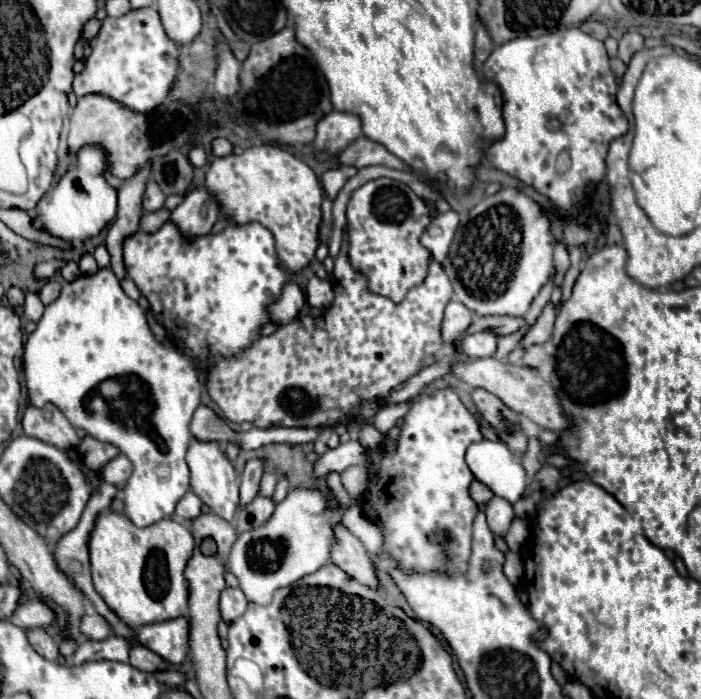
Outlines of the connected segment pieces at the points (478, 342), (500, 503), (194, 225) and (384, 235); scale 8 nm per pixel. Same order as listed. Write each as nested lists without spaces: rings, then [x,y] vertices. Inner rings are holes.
[[[480,331],[462,337],[460,351],[472,359],[476,357],[492,357],[496,353],[496,335],[492,331]]]
[[[494,497],[488,505],[486,505],[486,517],[488,517],[488,527],[494,535],[504,537],[512,519],[514,519],[514,509],[512,505],[502,499],[502,497]]]
[[[194,187],[184,201],[170,213],[170,221],[186,239],[194,239],[210,233],[220,215],[218,205],[204,187]]]
[[[388,177],[368,181],[352,193],[346,209],[346,249],[352,269],[366,277],[368,291],[400,303],[412,287],[426,279],[430,251],[422,247],[420,235],[428,223],[426,203],[412,191],[396,187]]]

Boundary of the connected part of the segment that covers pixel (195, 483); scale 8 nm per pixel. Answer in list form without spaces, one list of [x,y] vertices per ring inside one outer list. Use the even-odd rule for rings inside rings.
[[[192,439],[190,447],[188,447],[188,455],[186,455],[192,479],[190,479],[190,487],[192,491],[210,507],[212,513],[220,515],[224,521],[232,523],[234,513],[238,509],[238,475],[234,471],[234,465],[230,463],[230,459],[224,453],[224,447],[220,443],[202,443]]]

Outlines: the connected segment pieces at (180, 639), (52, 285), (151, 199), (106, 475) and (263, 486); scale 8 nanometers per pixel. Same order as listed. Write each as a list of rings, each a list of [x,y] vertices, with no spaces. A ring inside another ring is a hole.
[[[186,617],[144,625],[136,631],[136,639],[140,645],[152,649],[162,659],[180,665],[188,653],[188,633],[190,623]]]
[[[48,281],[38,295],[40,295],[40,301],[42,301],[44,305],[50,305],[50,303],[56,301],[56,297],[60,295],[60,283],[58,283],[58,281]]]
[[[150,179],[146,183],[146,191],[144,191],[144,203],[142,203],[144,211],[158,211],[158,209],[162,209],[164,207],[164,199],[166,199],[166,195],[160,191],[160,187],[156,187],[156,181]]]
[[[120,453],[120,455],[116,455],[114,459],[110,459],[110,461],[102,467],[100,479],[106,481],[106,483],[116,485],[118,489],[122,489],[122,487],[126,485],[126,481],[128,481],[130,473],[132,473],[132,463],[130,463],[130,459],[128,459],[126,455]]]
[[[264,473],[262,481],[260,481],[260,495],[268,495],[268,497],[272,497],[272,495],[274,495],[276,481],[278,481],[278,477],[276,477],[274,473]]]

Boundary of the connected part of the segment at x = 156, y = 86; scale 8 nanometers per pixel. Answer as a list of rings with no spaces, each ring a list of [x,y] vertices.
[[[152,7],[128,11],[116,19],[106,17],[84,69],[74,77],[74,93],[78,97],[100,93],[134,111],[148,113],[170,93],[178,69],[178,51],[178,45],[168,39],[158,11]]]

